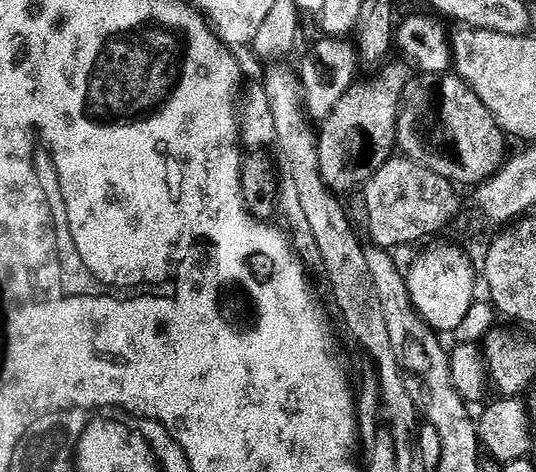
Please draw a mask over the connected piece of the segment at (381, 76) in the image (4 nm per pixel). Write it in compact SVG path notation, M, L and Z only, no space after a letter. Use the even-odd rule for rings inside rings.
M403 60L385 61L373 78L361 77L334 104L334 112L319 127L317 144L321 179L333 192L363 187L374 172L394 157L397 126L405 105L404 89L412 82L413 67Z

